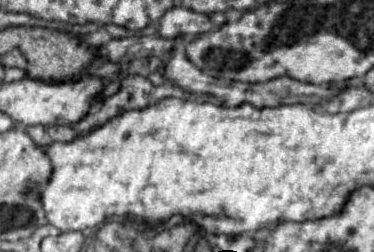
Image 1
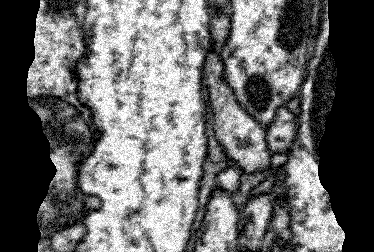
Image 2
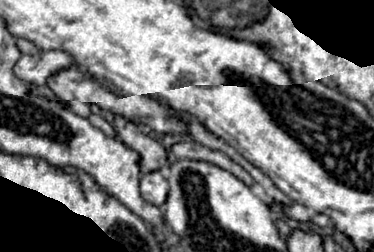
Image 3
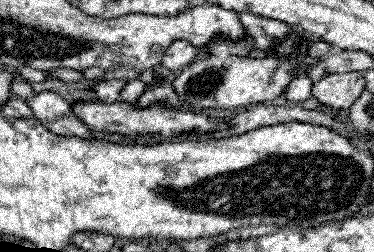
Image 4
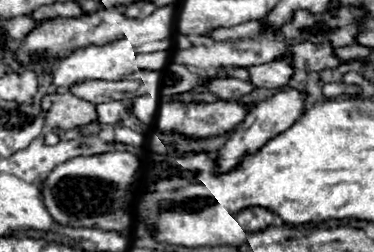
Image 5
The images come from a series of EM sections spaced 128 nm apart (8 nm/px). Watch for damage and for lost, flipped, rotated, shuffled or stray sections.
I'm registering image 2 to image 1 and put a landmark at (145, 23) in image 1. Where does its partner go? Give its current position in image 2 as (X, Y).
(290, 167)

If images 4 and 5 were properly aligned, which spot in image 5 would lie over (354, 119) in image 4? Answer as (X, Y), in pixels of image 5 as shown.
(42, 136)

